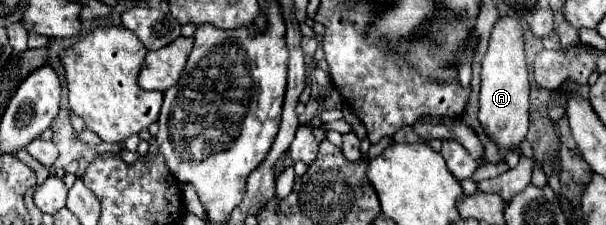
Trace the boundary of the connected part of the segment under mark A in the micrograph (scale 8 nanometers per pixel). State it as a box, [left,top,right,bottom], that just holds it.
[478,17,528,153]

